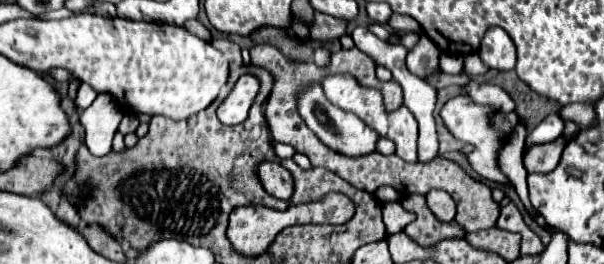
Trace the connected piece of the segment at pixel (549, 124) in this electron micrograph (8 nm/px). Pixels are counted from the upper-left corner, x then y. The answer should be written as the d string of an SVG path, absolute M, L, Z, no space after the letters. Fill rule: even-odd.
M549 114L527 138L525 146L531 144L545 144L545 142L553 142L555 138L559 138L563 134L563 120L555 114Z

